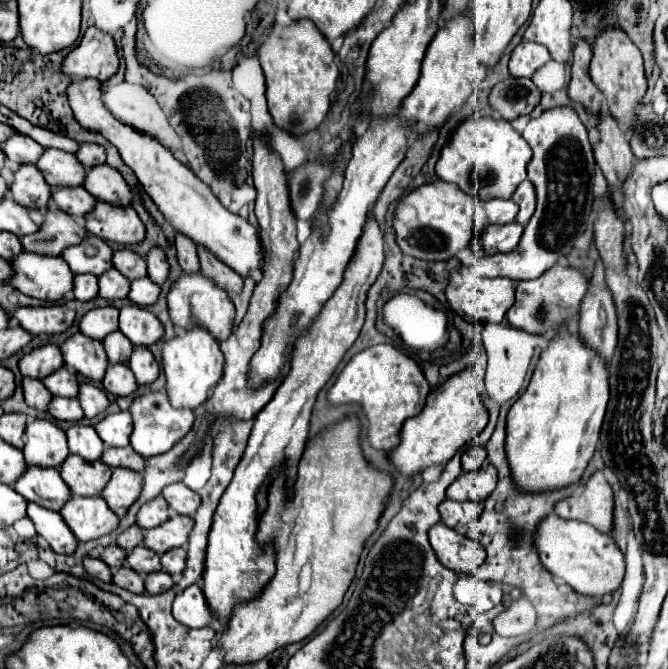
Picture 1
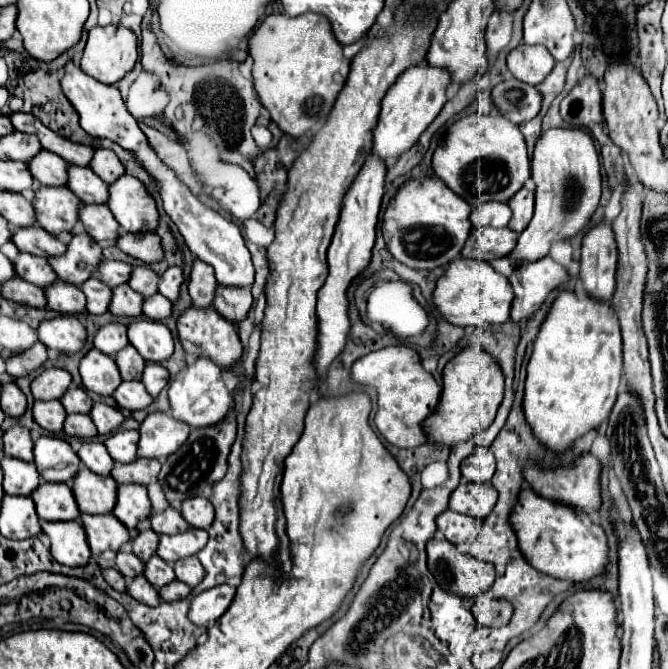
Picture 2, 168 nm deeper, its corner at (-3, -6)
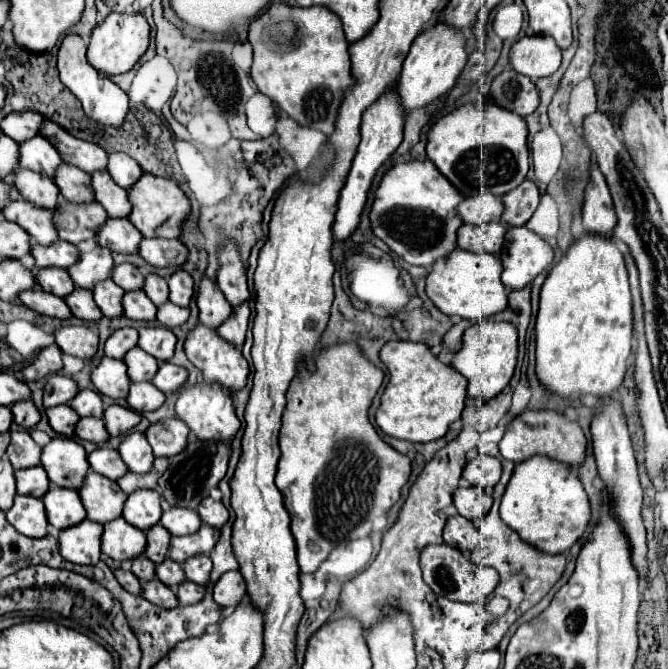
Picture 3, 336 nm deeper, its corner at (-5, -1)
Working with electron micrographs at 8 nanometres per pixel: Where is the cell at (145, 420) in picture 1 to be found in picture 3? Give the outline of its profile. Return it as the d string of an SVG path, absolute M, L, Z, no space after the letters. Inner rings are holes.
M169 417L153 423L145 435L155 457L173 457L173 453L181 453L187 445L189 427L181 419Z

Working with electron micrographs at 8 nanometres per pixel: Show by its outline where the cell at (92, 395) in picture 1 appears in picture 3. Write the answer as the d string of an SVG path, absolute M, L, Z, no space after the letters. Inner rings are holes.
M109 405L103 413L103 421L109 435L121 435L121 433L129 433L141 421L141 415L129 407Z

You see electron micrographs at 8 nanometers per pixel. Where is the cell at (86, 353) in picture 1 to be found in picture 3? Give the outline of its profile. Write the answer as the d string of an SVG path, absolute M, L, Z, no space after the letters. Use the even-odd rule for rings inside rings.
M101 357L99 365L91 373L91 381L101 395L111 399L125 399L131 379L127 377L127 367L121 359Z

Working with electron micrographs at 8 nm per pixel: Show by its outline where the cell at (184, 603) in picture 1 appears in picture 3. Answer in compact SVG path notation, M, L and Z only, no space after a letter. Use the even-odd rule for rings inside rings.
M227 571L213 587L213 601L223 609L233 609L247 593L241 571Z

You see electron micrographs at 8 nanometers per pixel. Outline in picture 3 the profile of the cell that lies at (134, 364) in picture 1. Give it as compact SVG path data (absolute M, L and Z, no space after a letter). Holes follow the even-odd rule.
M161 363L159 365L159 371L155 373L153 377L153 385L157 389L161 389L163 393L173 393L177 391L183 383L187 381L187 369L185 367L179 367L179 365L173 365L173 363Z

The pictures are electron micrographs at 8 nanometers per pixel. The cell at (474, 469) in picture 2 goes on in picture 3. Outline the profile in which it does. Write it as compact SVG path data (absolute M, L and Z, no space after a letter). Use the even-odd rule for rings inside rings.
M479 453L463 469L463 479L481 489L495 487L499 477L501 477L501 461L497 457L483 455L483 453Z

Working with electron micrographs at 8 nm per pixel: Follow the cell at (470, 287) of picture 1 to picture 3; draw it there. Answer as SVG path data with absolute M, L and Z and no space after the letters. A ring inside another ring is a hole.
M455 249L445 259L439 259L431 273L427 275L427 297L435 303L439 311L463 319L485 319L501 313L507 307L507 291L501 283L503 265L499 257L489 253L471 253L465 249Z

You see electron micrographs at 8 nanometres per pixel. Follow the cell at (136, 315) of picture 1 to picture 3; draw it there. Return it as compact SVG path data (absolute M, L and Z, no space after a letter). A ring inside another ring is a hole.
M147 325L139 329L139 347L153 355L159 363L169 361L175 351L175 335L171 329L161 325Z

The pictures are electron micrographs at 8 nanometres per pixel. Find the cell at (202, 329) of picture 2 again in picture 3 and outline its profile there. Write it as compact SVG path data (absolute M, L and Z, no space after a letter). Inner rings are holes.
M197 323L195 329L185 339L185 353L187 353L187 359L199 371L203 371L205 381L217 381L223 387L227 387L229 391L237 391L237 389L245 387L245 381L249 377L249 367L247 367L247 361L243 357L243 353L235 345L221 339L215 329L203 327L201 323Z

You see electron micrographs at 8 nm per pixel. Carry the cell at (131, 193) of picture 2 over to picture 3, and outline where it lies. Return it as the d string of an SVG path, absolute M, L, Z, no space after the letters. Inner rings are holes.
M143 173L141 179L129 189L129 201L131 201L129 221L141 231L143 237L165 237L165 239L179 237L181 223L189 215L189 199L177 187L175 181Z

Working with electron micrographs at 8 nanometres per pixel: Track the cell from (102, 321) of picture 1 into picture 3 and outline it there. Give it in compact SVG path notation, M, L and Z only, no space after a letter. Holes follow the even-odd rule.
M123 327L123 329L117 329L107 341L105 341L105 355L107 357L113 357L113 359L123 359L125 353L137 345L137 329L131 329L131 327Z

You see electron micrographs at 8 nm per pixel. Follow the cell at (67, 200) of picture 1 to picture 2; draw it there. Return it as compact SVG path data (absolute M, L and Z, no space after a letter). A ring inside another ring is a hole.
M85 204L85 206L81 206L79 218L81 218L87 234L95 242L101 242L101 240L115 242L121 236L119 222L113 218L111 210L107 206L103 206L103 204L95 204L95 206Z

